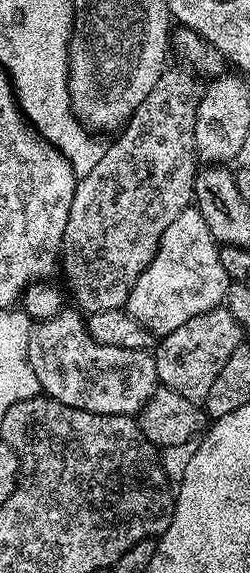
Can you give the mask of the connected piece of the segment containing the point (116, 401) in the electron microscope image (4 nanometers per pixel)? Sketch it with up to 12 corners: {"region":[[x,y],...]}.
{"region":[[75,308],[28,329],[46,397],[138,415],[154,353],[99,343]]}

